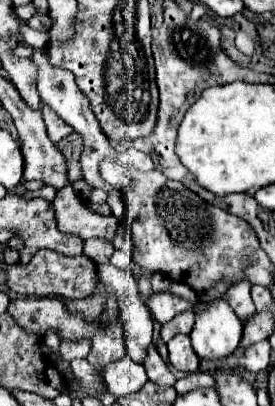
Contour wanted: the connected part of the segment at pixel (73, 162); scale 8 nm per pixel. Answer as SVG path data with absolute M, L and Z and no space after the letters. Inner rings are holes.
M69 134L67 138L63 138L59 144L57 144L59 152L65 154L67 158L67 166L69 166L69 182L75 182L75 180L81 180L83 178L83 172L81 172L81 166L79 166L79 156L83 152L83 140L79 134Z

